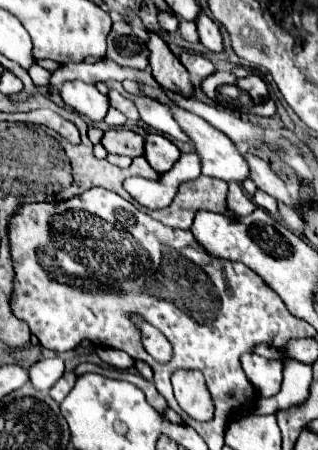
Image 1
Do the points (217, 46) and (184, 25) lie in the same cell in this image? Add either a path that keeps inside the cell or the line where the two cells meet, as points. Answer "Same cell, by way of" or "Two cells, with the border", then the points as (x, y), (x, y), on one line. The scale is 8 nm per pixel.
Two cells, with the border (194, 21), (197, 27), (199, 37), (198, 44)

